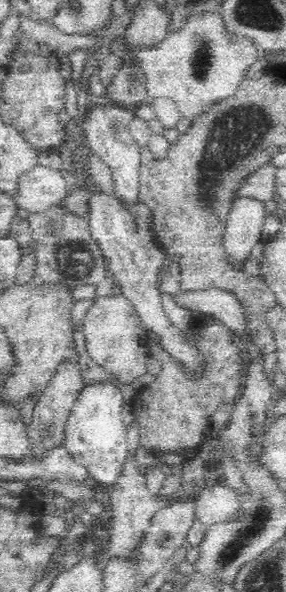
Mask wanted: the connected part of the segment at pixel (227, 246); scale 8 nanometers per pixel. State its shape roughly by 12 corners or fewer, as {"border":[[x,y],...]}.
{"border":[[233,201],[222,237],[230,263],[246,262],[260,242],[265,202]]}

